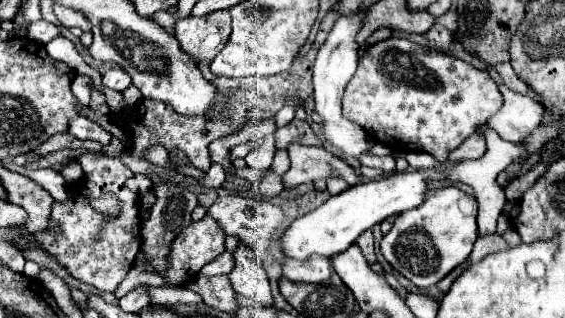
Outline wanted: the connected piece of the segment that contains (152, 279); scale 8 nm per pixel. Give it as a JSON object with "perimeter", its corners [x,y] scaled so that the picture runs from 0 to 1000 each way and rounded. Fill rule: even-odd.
{"perimeter":[[[253,824],[250,830],[241,827],[225,862],[221,881],[204,912],[202,925],[212,943],[242,896],[285,903],[294,896],[294,887],[288,871],[271,855],[267,836],[257,836]]]}

